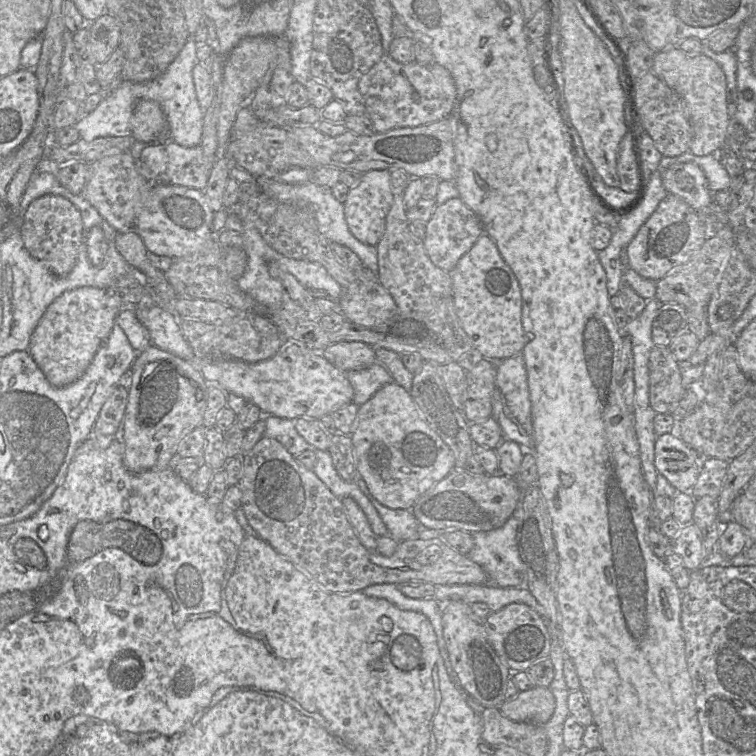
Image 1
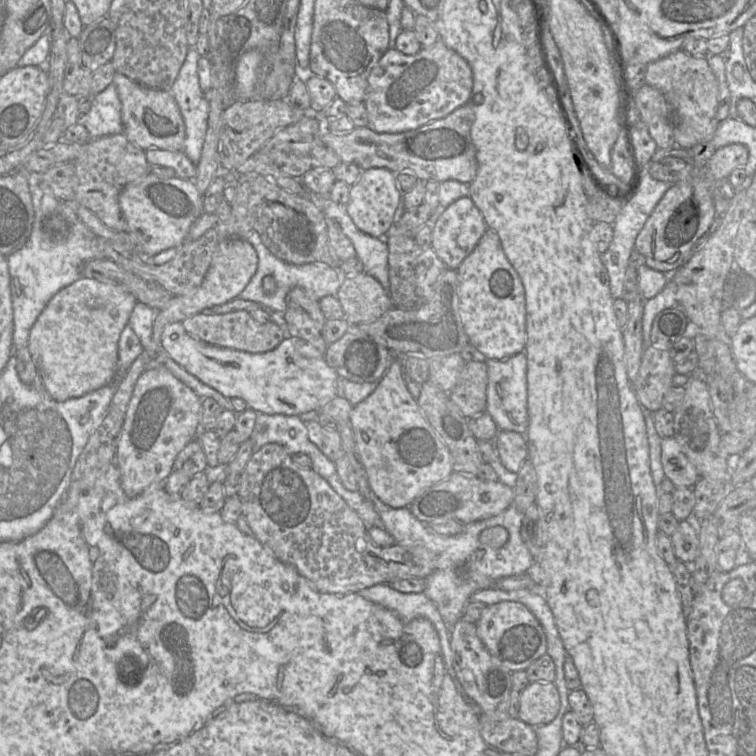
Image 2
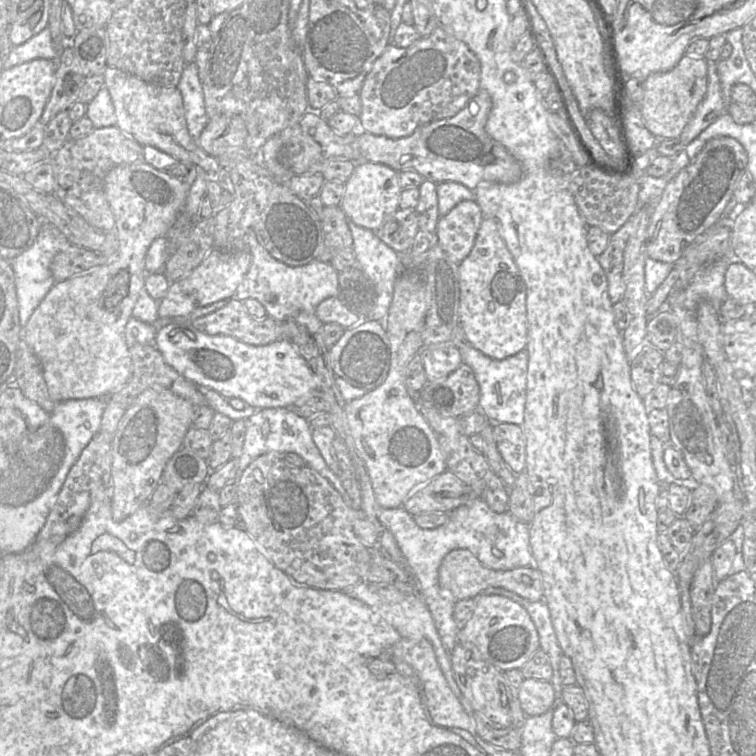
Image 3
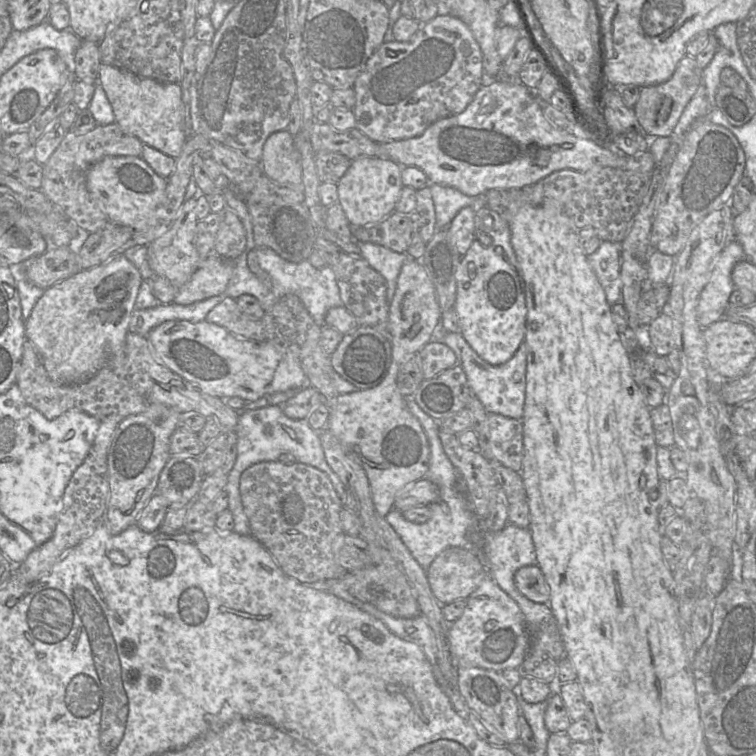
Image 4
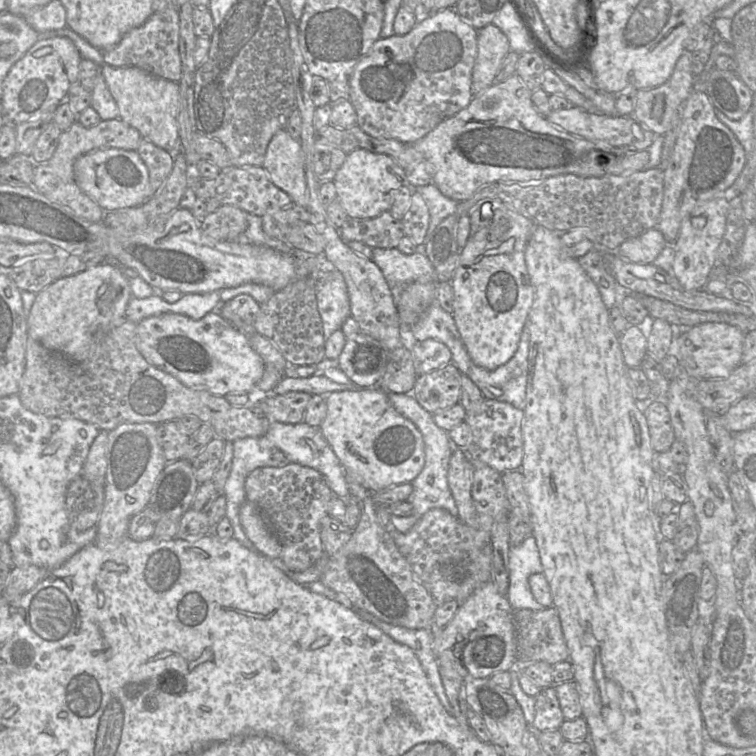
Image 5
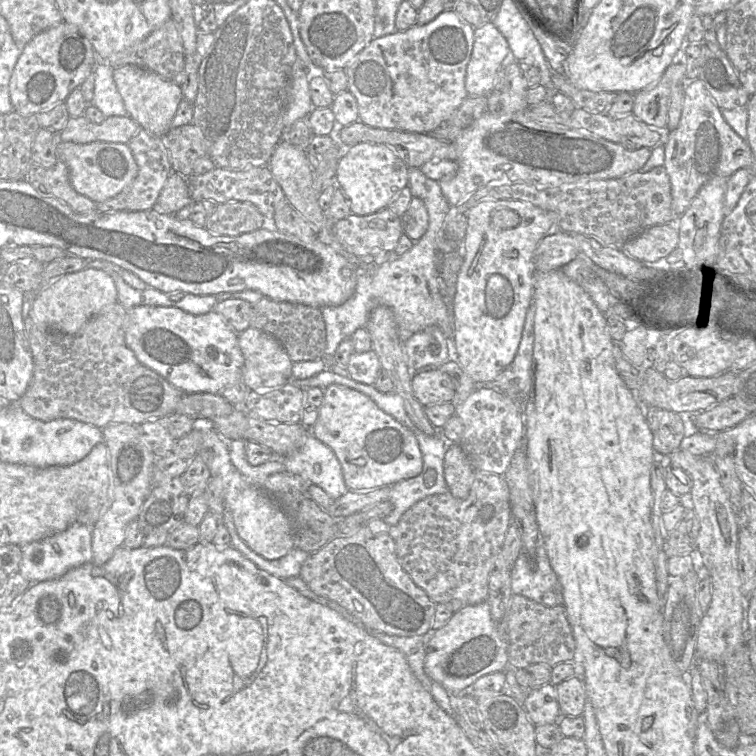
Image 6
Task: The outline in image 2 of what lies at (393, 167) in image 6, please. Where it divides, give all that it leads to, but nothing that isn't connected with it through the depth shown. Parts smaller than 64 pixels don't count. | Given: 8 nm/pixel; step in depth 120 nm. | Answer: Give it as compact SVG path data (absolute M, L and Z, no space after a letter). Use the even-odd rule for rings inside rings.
M370 168L363 170L356 183L350 186L346 210L360 231L375 238L386 238L395 223L400 197L401 189L397 184L395 173L386 168Z

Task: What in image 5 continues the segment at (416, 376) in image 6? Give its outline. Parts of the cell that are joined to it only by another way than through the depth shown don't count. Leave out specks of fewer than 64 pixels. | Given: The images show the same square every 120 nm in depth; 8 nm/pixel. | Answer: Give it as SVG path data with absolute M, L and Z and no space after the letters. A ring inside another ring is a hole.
M449 363L419 375L411 394L424 409L434 414L460 402L461 377L456 365Z

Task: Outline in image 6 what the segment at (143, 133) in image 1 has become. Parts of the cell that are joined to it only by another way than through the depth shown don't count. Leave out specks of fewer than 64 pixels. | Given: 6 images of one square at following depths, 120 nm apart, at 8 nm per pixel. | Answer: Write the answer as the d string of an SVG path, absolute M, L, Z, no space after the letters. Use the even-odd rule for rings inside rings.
M124 65L113 69L113 79L128 116L142 129L158 137L164 136L172 129L172 120L183 99L181 86L167 81L152 71L133 65Z

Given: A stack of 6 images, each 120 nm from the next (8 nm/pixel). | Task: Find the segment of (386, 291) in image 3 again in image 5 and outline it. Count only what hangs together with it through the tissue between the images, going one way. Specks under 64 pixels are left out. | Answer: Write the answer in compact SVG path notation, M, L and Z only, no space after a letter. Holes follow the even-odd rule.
M374 248L372 261L381 270L396 299L409 283L437 282L434 267L422 250L406 255L398 248Z

